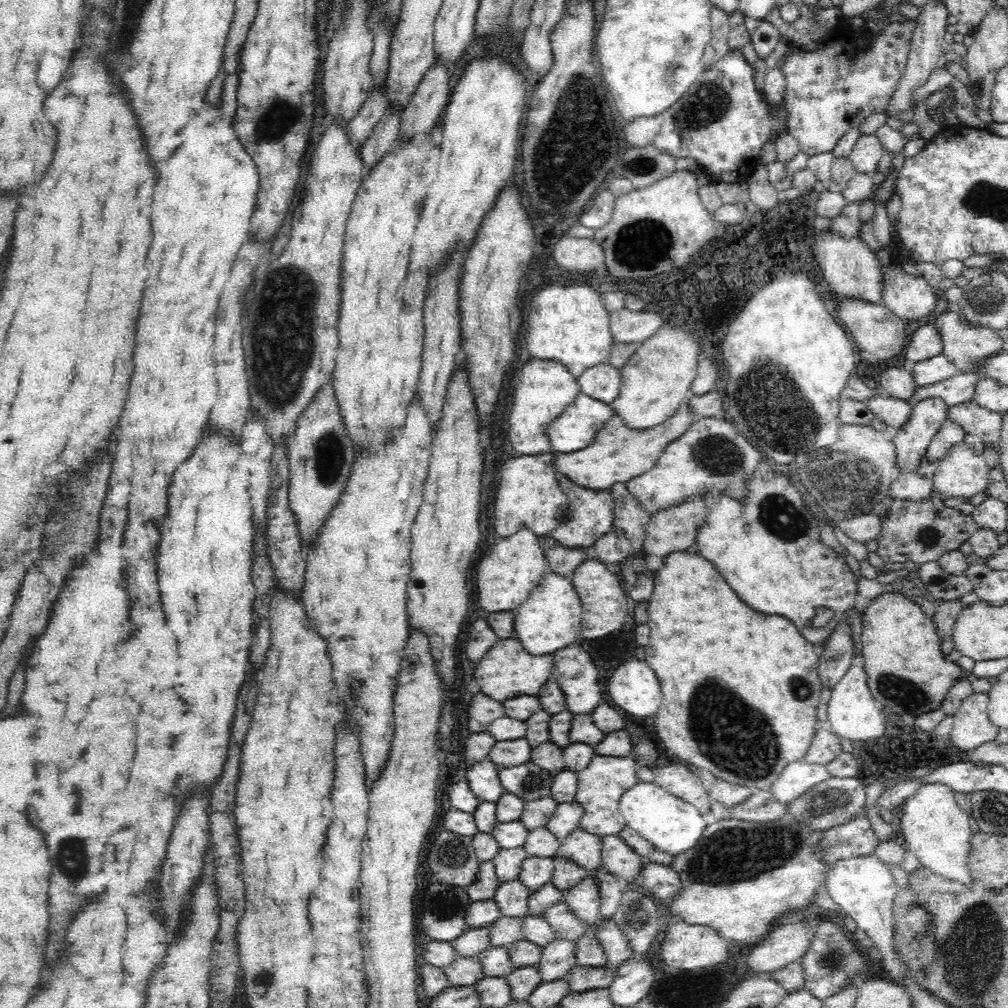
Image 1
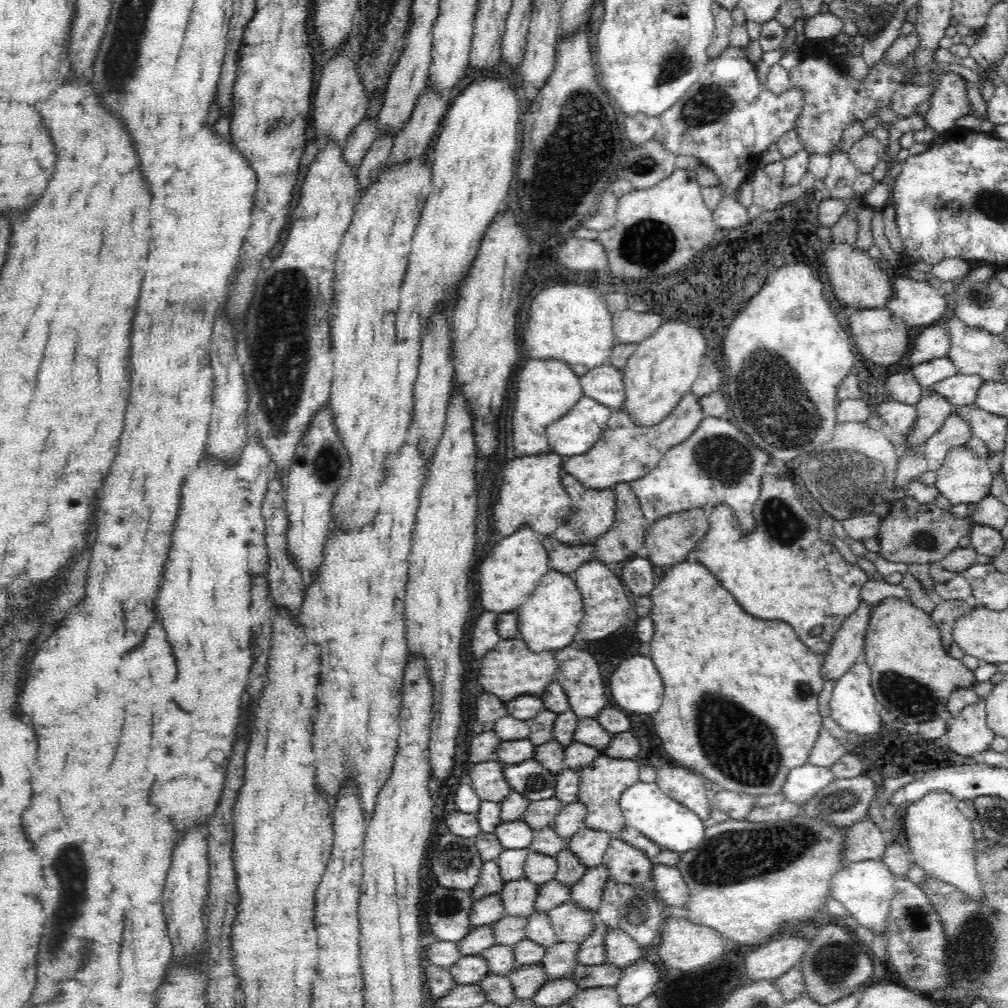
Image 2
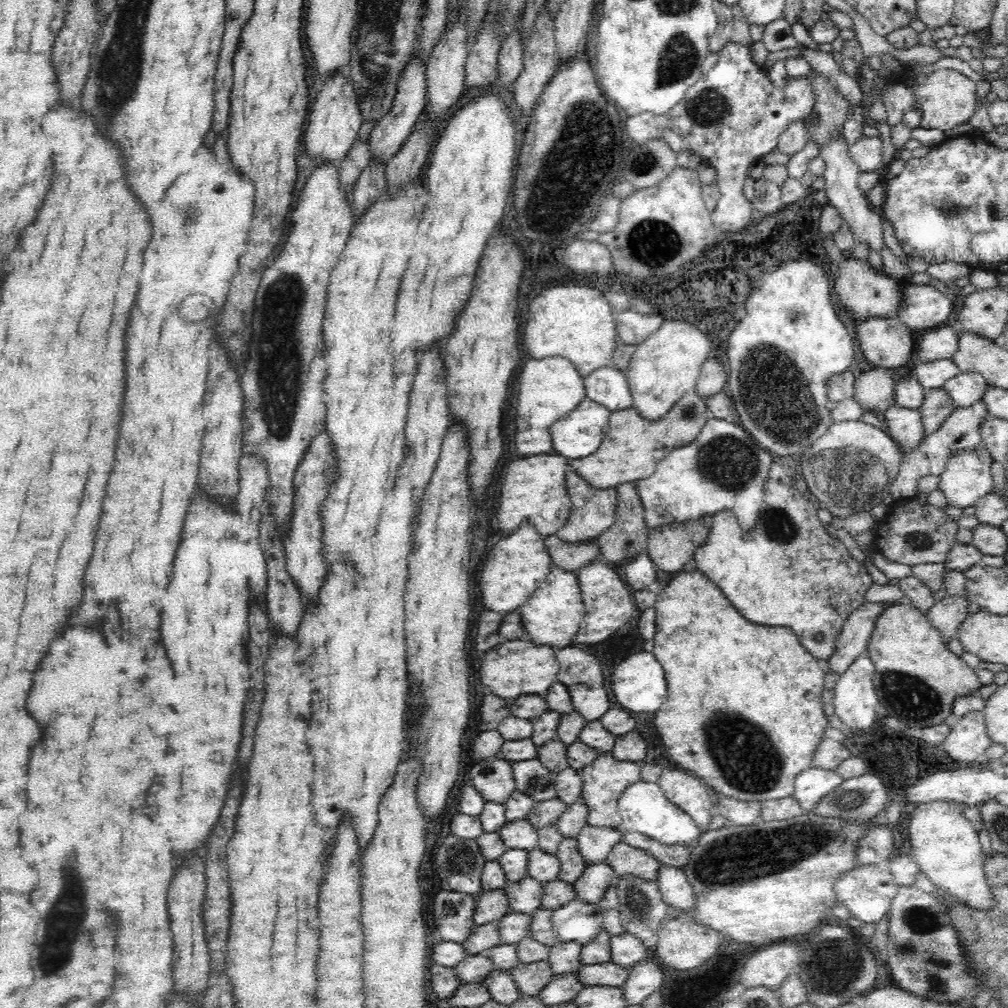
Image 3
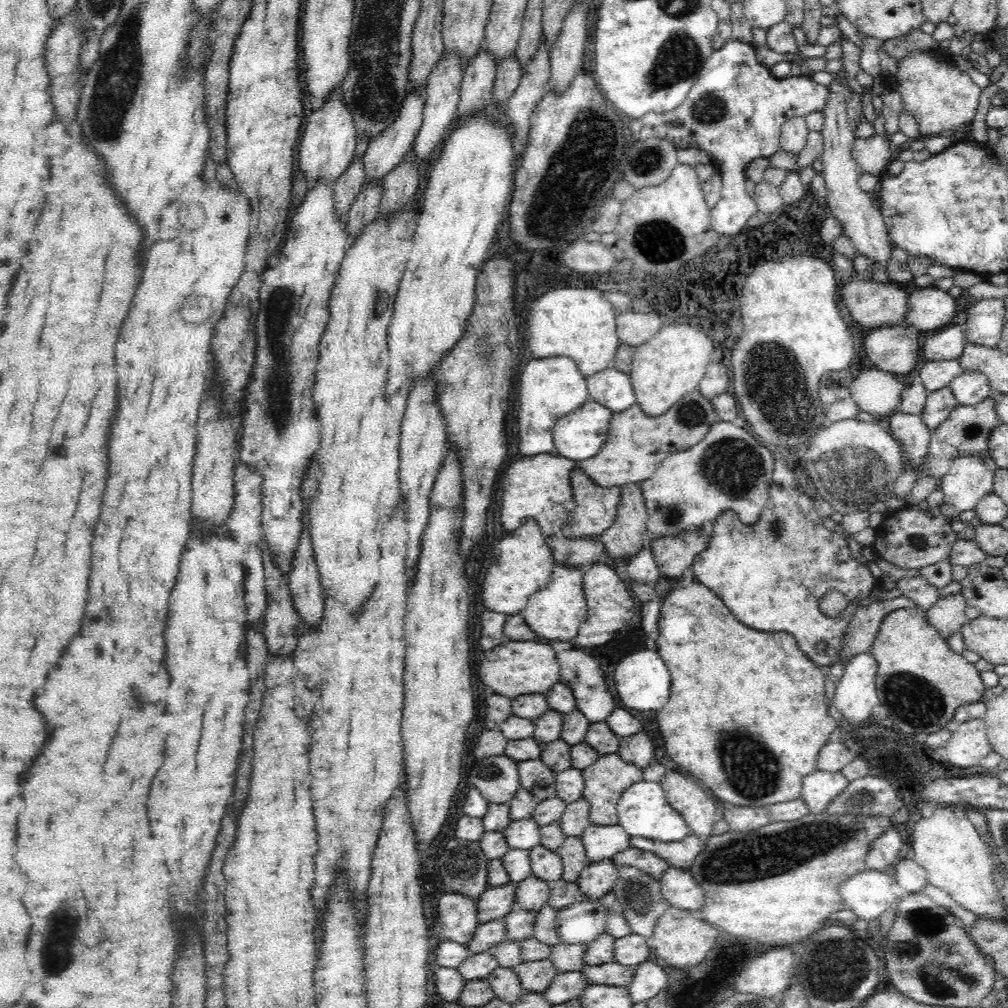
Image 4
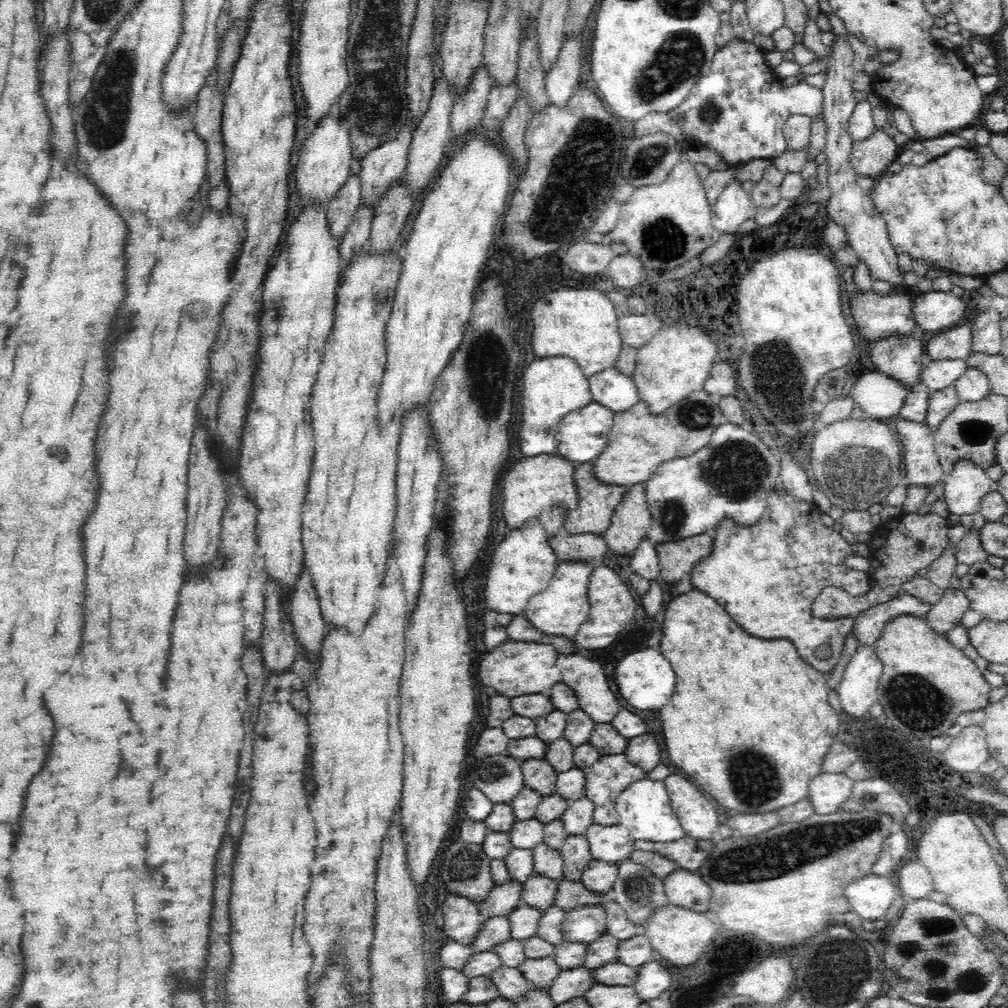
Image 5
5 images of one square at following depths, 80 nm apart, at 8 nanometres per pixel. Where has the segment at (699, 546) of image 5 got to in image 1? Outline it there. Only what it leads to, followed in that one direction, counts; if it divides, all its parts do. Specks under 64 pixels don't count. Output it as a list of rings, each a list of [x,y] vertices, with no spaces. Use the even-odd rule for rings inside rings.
[[[694,495],[692,499],[686,499],[684,503],[677,507],[658,511],[651,516],[650,522],[647,524],[642,554],[654,554],[654,556],[662,558],[663,562],[674,551],[686,551],[697,539],[700,529],[706,522],[708,513],[709,510],[702,495]]]

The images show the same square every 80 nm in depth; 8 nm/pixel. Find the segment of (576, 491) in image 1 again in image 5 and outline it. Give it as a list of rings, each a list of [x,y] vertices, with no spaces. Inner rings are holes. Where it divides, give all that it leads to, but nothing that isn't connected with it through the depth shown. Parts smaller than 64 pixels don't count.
[[[591,463],[576,465],[574,482],[578,491],[579,503],[574,510],[568,512],[566,522],[563,524],[563,533],[594,532],[602,534],[610,526],[614,510],[623,499],[627,487],[618,484],[604,484],[594,475],[594,465]]]

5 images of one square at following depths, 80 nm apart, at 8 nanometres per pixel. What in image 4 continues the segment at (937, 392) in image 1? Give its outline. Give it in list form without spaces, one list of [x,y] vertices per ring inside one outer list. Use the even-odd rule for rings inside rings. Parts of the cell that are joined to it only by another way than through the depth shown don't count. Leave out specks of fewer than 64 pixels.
[[[964,371],[950,381],[949,388],[961,406],[975,406],[978,402],[989,398],[993,390],[984,374],[971,371]]]

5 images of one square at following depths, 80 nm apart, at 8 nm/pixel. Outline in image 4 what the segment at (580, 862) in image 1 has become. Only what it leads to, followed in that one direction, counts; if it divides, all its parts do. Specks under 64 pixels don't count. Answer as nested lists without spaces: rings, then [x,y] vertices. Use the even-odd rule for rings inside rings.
[[[589,825],[581,836],[588,860],[598,862],[611,859],[617,852],[630,848],[631,837],[620,825]]]

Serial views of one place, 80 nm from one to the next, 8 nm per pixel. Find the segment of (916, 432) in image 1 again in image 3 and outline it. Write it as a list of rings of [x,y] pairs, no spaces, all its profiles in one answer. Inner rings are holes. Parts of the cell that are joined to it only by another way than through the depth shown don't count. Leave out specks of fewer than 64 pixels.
[[[936,388],[926,391],[924,402],[918,408],[925,436],[930,436],[930,433],[936,432],[942,426],[942,422],[947,419],[947,416],[950,416],[958,408],[945,389]]]

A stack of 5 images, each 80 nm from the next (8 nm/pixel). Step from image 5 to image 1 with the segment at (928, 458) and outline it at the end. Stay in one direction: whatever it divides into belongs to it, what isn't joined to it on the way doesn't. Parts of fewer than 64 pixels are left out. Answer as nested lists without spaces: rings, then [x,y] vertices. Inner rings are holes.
[[[881,392],[876,397],[870,398],[865,404],[874,417],[898,430],[908,422],[913,410],[913,406],[908,402],[888,397]]]

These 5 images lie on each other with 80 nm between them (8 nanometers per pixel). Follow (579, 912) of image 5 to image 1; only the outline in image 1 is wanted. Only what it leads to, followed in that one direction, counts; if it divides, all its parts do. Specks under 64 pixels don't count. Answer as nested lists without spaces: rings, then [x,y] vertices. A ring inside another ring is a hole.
[[[564,900],[554,903],[542,915],[546,919],[546,922],[552,925],[558,940],[575,942],[584,934],[588,926],[588,924],[584,924],[579,920],[576,914],[573,914],[569,909],[569,905]]]

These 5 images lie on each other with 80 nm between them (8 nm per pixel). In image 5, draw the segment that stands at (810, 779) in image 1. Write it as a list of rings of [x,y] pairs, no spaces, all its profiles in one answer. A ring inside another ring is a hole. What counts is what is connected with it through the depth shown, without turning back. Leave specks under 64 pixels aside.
[[[822,771],[809,782],[809,795],[814,811],[820,815],[830,815],[840,810],[840,806],[850,796],[854,781],[845,773],[834,774]]]

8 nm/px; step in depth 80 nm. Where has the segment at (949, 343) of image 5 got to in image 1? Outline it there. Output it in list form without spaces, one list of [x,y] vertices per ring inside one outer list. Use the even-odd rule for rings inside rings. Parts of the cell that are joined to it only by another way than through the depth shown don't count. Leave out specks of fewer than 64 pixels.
[[[926,324],[916,328],[912,333],[912,340],[905,346],[903,357],[914,363],[922,362],[928,358],[938,356],[944,352],[942,335],[938,335],[936,327]]]

